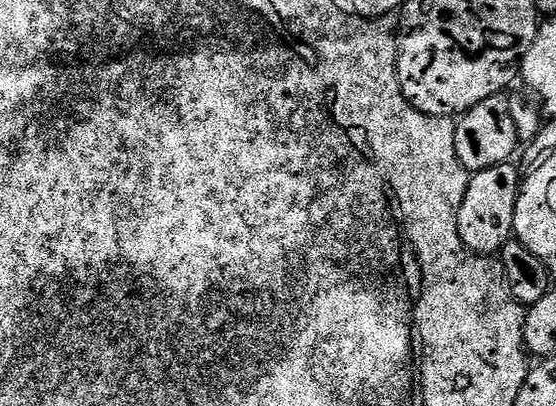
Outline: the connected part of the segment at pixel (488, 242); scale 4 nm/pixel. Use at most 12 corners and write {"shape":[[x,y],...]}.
{"shape":[[514,163],[474,173],[457,215],[472,252],[512,239],[521,173]]}

